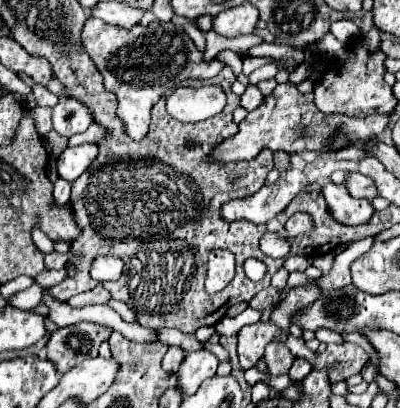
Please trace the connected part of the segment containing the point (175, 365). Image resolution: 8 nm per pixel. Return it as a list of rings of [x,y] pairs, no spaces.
[[[168,347],[166,355],[164,355],[164,361],[162,361],[164,371],[168,371],[168,373],[178,373],[182,359],[184,359],[184,351],[182,351],[182,349],[178,349],[178,347]]]

